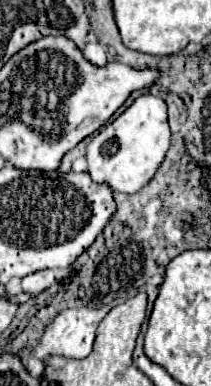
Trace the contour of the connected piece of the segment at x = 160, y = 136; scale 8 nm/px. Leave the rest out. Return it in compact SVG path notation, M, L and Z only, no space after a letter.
M150 93L140 95L122 115L108 123L86 147L88 173L94 183L104 183L118 193L136 193L144 187L170 147L170 127L166 119L166 103Z

